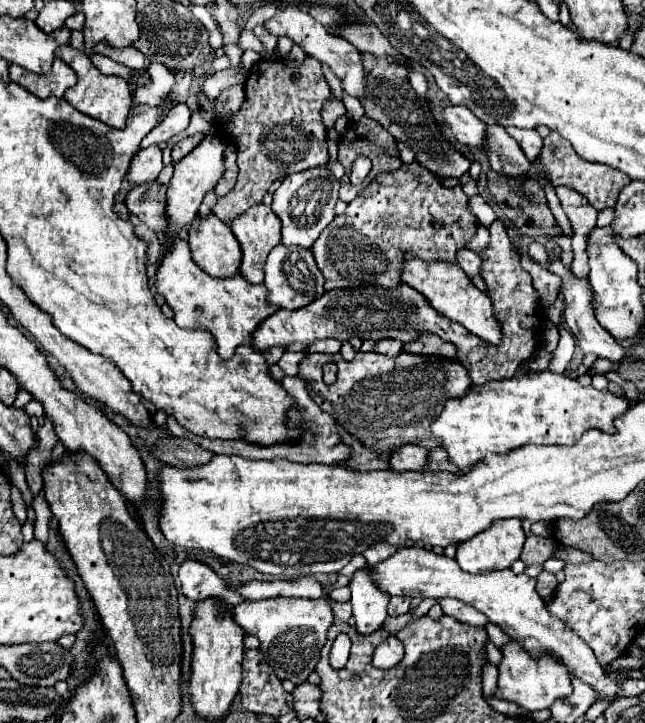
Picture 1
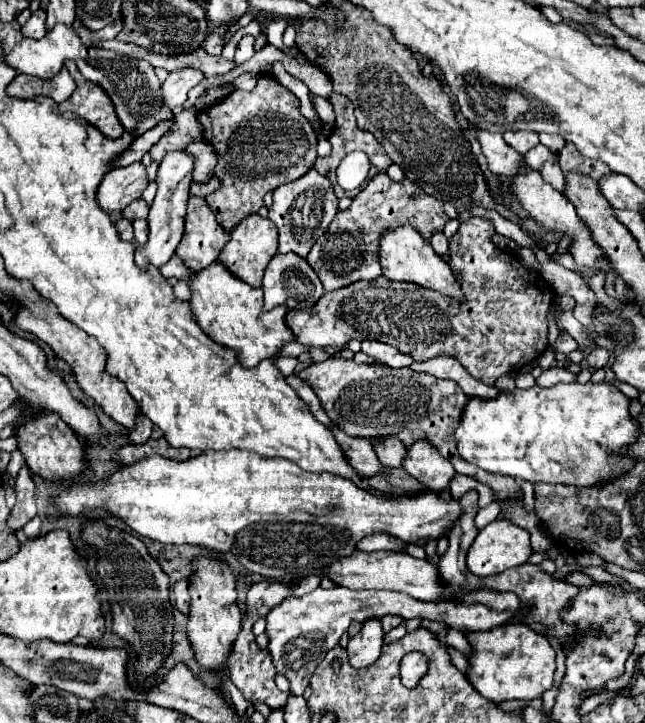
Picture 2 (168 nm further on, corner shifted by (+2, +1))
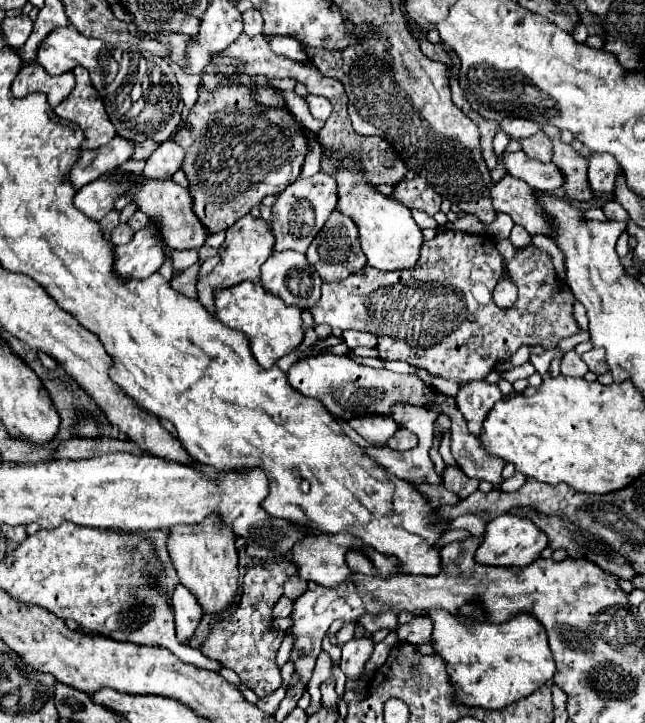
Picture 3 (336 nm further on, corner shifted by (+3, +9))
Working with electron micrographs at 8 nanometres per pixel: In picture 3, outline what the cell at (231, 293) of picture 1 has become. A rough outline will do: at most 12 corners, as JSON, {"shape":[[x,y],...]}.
{"shape":[[261,284],[217,292],[217,320],[267,370],[305,336],[303,310]]}

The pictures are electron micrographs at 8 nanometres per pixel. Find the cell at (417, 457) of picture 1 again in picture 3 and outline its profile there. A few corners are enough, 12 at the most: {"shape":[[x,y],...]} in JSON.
{"shape":[[365,414],[347,424],[365,440],[385,444],[397,430],[389,414]]}

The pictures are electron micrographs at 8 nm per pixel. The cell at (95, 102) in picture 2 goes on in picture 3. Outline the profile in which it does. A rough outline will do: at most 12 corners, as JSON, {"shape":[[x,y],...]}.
{"shape":[[85,68],[73,70],[77,86],[55,108],[61,120],[83,130],[83,150],[115,138],[103,100]]}

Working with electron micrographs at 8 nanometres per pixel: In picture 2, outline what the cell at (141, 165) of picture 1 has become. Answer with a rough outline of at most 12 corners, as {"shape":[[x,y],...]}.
{"shape":[[142,162],[110,170],[98,204],[118,212],[148,186]]}

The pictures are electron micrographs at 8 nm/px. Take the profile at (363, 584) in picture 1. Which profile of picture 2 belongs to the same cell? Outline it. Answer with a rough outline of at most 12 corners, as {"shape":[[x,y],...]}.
{"shape":[[380,618],[364,620],[348,642],[348,660],[364,668],[382,648]]}

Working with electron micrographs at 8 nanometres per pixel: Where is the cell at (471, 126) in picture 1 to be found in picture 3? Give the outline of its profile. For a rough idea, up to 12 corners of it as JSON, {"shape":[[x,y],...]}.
{"shape":[[525,152],[503,154],[511,176],[553,192],[565,176],[553,162]]}

